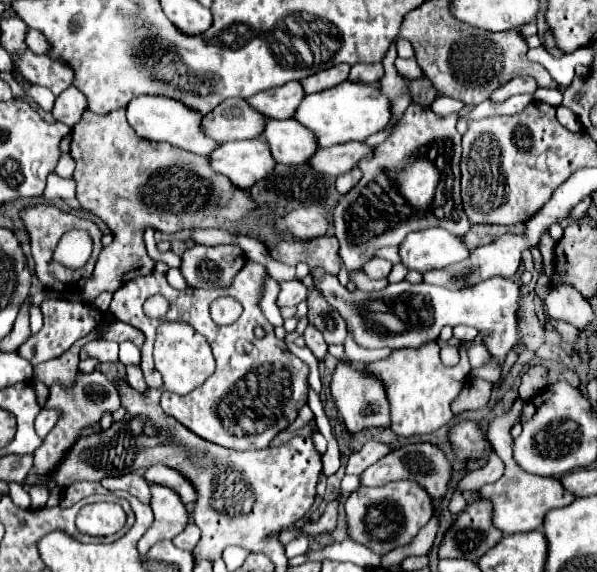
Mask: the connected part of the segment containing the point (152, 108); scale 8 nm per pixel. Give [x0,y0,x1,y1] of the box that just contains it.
[127,95,219,155]

